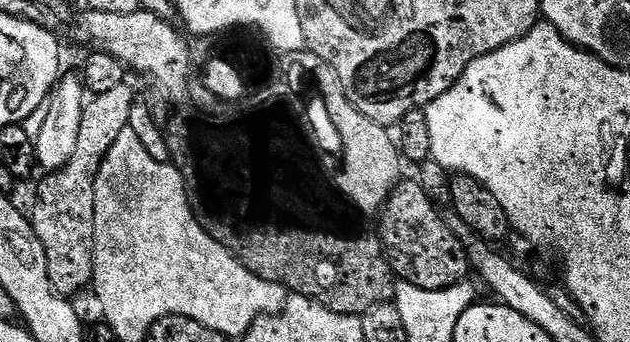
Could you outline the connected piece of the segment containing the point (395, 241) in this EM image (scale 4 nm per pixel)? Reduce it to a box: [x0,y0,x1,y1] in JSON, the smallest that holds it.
[378,179,469,291]

